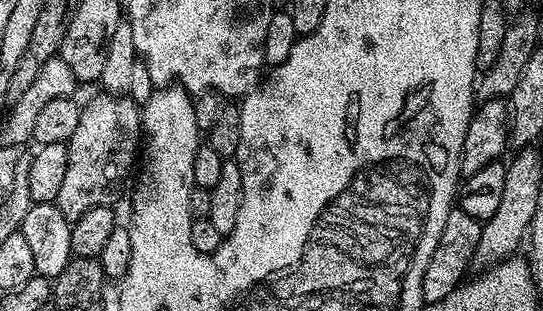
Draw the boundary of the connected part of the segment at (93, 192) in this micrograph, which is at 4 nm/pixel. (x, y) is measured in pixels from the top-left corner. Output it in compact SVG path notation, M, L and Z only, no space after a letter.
M100 95L81 105L75 135L71 135L67 151L67 172L59 187L55 204L69 222L79 220L91 207L112 206L129 168L133 156L138 156L142 140L141 111L128 95Z

